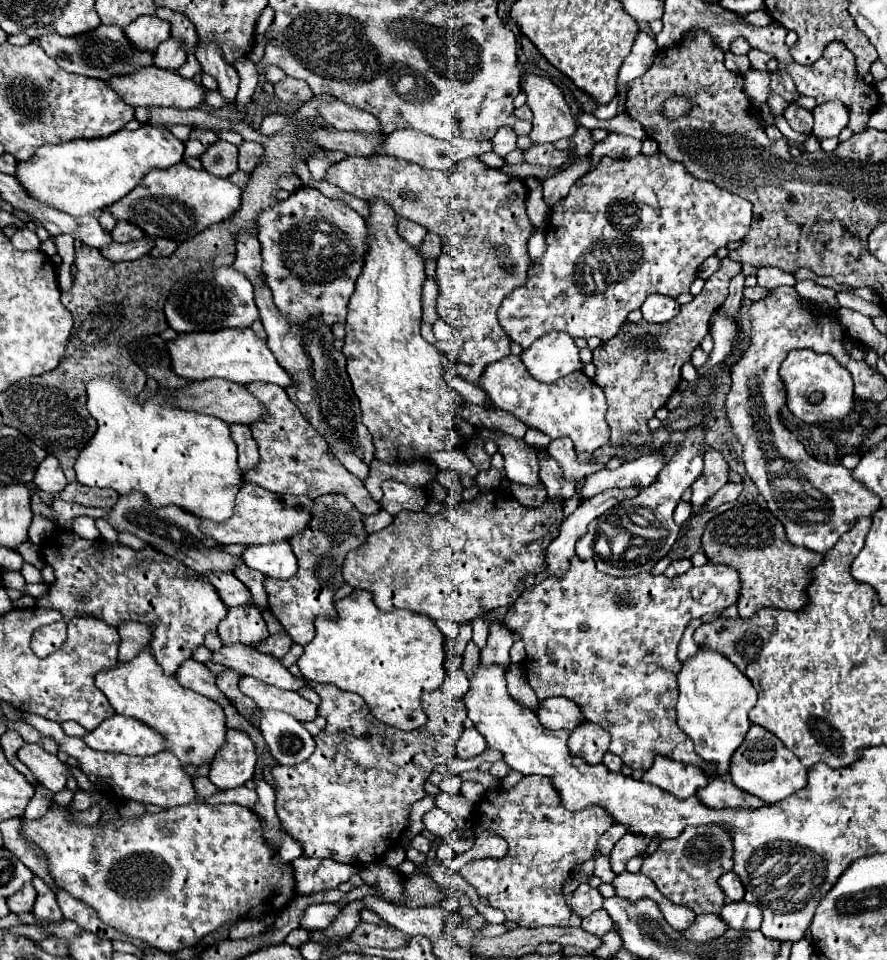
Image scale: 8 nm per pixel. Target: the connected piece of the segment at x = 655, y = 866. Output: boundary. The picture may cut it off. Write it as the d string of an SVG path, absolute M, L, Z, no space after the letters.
M724 824L686 826L678 838L662 840L658 850L650 854L642 864L642 874L648 876L656 888L674 904L682 904L696 914L718 914L726 902L724 892L718 886L718 878L732 870L732 832Z

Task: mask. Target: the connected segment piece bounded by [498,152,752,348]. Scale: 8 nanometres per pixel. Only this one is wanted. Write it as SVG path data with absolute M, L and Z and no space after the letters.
M662 152L654 154L654 156L644 156L638 154L634 158L626 158L626 160L614 160L614 158L602 158L598 162L598 166L584 174L582 178L576 180L576 184L570 188L568 196L564 196L558 204L552 206L550 210L550 220L548 220L548 228L546 228L546 252L542 254L538 264L530 264L528 270L528 280L518 286L512 294L508 294L498 310L498 320L500 326L504 328L504 332L508 334L508 338L516 344L520 344L522 348L528 348L534 340L538 340L540 336L548 334L550 330L560 330L570 334L572 338L590 338L590 336L598 336L600 340L610 340L618 334L620 326L626 322L628 314L632 310L640 310L640 306L644 304L644 300L650 294L666 294L676 298L678 294L684 294L690 290L690 284L696 280L696 272L698 266L708 258L714 256L714 252L720 246L726 246L728 242L734 240L742 240L748 230L750 230L750 222L752 222L752 204L736 194L730 194L728 190L718 188L714 182L708 180L698 180L694 178L684 166L680 166L680 162L674 162L670 158L666 158Z

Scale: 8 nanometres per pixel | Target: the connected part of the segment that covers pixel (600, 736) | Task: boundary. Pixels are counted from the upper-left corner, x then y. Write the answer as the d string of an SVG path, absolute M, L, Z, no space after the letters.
M584 722L570 734L570 754L582 758L586 764L594 766L602 762L604 752L608 750L610 734L592 722Z

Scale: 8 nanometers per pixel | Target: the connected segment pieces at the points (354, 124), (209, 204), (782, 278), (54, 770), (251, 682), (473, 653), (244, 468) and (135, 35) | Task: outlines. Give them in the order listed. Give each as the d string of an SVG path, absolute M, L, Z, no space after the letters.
M342 100L322 102L318 106L318 114L336 130L352 130L366 134L380 132L380 122L372 114L366 114L364 110L358 110L356 106L350 106Z
M184 162L166 170L152 170L144 176L140 186L126 194L120 202L108 208L116 220L128 220L138 224L148 236L168 238L184 242L206 228L232 218L242 206L242 190L226 178L208 174L206 170L194 170Z
M766 266L764 270L758 270L756 278L758 278L758 284L766 286L766 288L776 288L776 286L782 286L782 284L786 284L786 286L794 286L796 284L794 274L784 272L780 268L772 268L772 266L770 268Z
M24 744L18 750L18 758L32 770L36 780L48 786L52 792L60 792L66 786L66 780L70 776L68 766L60 762L58 756L46 752L42 746Z
M252 676L240 678L240 690L248 698L252 698L260 710L282 710L282 712L292 714L300 722L308 722L318 716L316 706L312 702L304 700L298 692L280 690L280 688L264 684Z
M472 640L467 643L463 658L462 669L469 677L472 677L476 670L476 666L480 662L480 649Z
M230 424L230 434L232 434L232 440L238 446L238 468L240 468L240 474L246 474L250 468L254 468L260 462L258 446L256 446L248 426Z
M140 16L136 22L128 24L124 30L136 46L144 46L144 50L156 50L160 42L170 38L170 22L158 16Z

